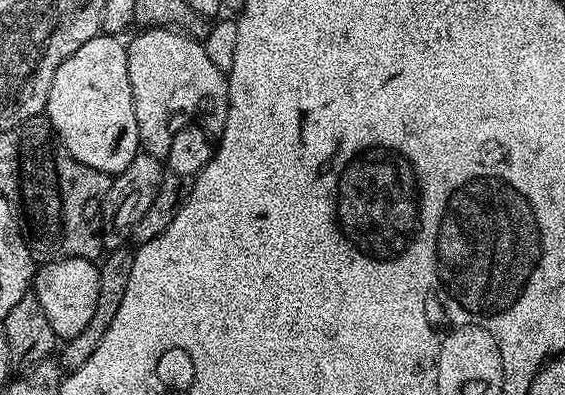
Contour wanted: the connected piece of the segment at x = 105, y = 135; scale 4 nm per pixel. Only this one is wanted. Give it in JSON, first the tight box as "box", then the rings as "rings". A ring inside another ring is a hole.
{"box":[46,33,141,177],"rings":[[[101,33],[90,37],[54,73],[54,82],[50,84],[46,118],[56,130],[56,138],[74,158],[90,169],[98,169],[113,177],[120,174],[141,150],[138,133],[138,117],[134,117],[134,93],[130,89],[130,69],[128,68],[128,49],[117,36]]]}

